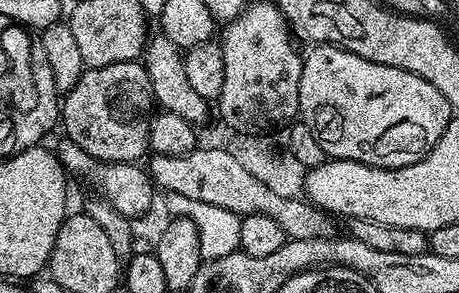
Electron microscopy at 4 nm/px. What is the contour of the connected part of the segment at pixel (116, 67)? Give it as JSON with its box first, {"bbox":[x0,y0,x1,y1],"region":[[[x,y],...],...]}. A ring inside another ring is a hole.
{"bbox":[59,60,155,164],"region":[[[128,60],[127,62],[115,62],[111,66],[103,66],[102,68],[86,68],[82,72],[81,77],[75,86],[71,86],[69,92],[64,93],[63,99],[59,104],[59,124],[63,129],[65,127],[64,135],[71,142],[78,144],[82,150],[84,150],[88,156],[92,156],[95,160],[103,160],[107,164],[131,164],[140,161],[141,155],[144,152],[150,151],[149,146],[149,122],[155,112],[155,99],[153,96],[153,90],[151,88],[151,78],[147,74],[144,63],[138,62],[137,60]]]}

